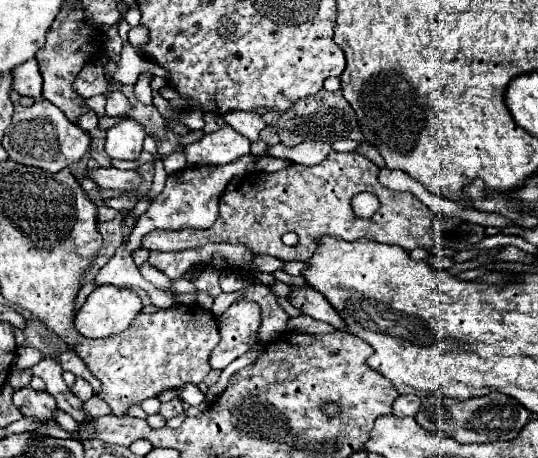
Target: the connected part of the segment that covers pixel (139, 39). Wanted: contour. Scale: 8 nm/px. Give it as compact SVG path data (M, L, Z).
M140 24L134 26L134 28L130 28L130 32L128 32L128 42L132 44L132 48L134 48L142 58L146 58L144 52L142 52L142 46L148 42L148 30L144 30Z

